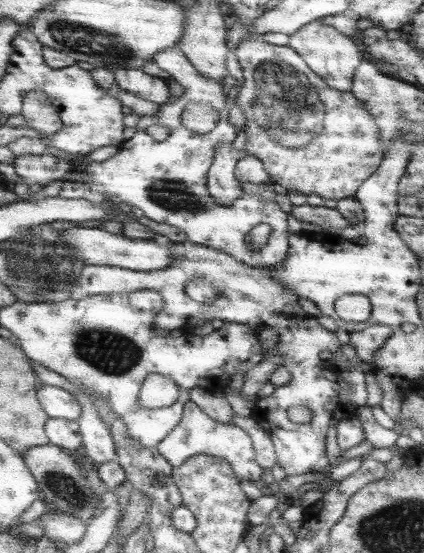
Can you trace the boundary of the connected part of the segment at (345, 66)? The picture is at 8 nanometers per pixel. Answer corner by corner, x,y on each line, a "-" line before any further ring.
320,19
303,25
289,35
287,47
296,52
308,69
322,79
326,85
344,92
351,90
354,70
363,61
362,49
358,43
353,42
348,36
338,33
332,27
328,27

